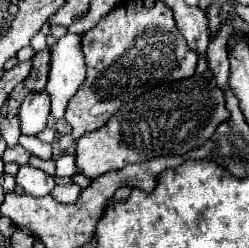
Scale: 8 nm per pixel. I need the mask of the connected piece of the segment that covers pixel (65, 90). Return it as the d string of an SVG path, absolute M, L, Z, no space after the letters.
M64 35L56 45L50 47L50 73L46 93L52 101L52 115L64 117L68 101L76 95L86 75L86 63L80 49L80 35Z

